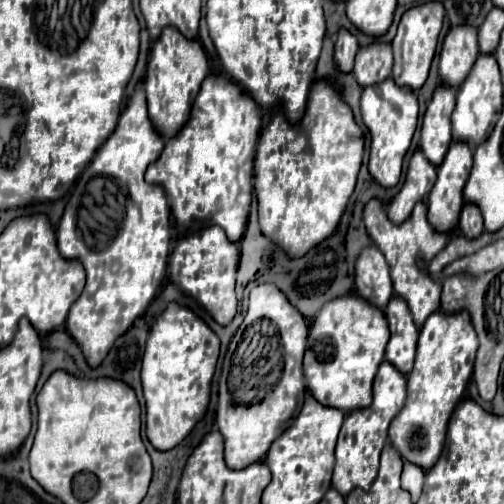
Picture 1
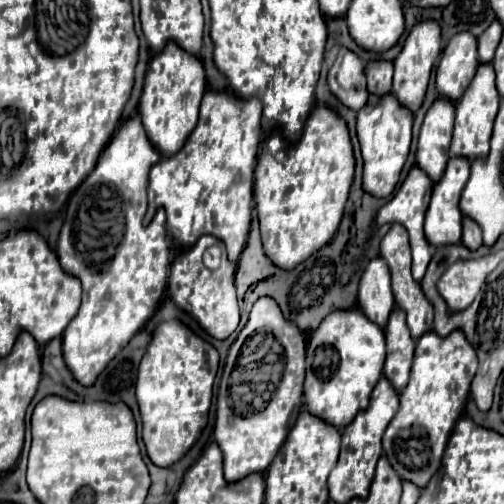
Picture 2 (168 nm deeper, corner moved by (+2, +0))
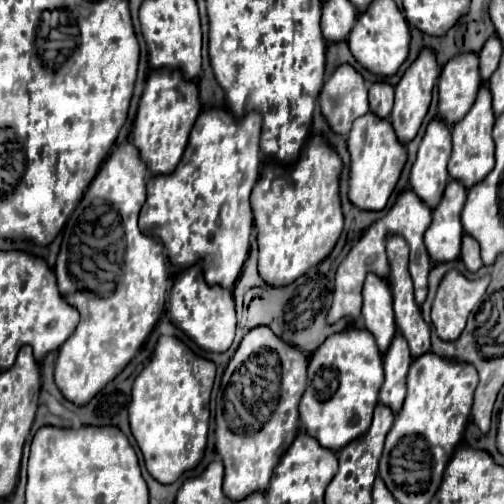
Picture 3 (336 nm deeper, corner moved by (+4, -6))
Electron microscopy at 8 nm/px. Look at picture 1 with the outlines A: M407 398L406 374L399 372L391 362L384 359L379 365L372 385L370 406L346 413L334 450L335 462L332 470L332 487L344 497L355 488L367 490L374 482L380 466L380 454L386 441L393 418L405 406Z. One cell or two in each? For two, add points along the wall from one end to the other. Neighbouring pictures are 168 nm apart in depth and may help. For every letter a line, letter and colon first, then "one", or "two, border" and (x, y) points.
A: one

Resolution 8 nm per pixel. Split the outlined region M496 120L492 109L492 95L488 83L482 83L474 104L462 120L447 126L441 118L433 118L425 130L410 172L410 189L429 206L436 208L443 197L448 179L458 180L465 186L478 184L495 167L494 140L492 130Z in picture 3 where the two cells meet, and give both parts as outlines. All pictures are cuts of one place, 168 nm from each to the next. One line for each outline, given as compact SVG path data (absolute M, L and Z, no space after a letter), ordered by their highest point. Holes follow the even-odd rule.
M482 83L470 111L452 127L452 154L448 161L448 174L450 179L458 180L465 188L469 189L471 185L484 180L495 167L495 145L492 138L495 120L491 90L488 83Z
M441 118L429 122L410 172L410 189L429 206L436 208L443 197L452 154L452 127Z

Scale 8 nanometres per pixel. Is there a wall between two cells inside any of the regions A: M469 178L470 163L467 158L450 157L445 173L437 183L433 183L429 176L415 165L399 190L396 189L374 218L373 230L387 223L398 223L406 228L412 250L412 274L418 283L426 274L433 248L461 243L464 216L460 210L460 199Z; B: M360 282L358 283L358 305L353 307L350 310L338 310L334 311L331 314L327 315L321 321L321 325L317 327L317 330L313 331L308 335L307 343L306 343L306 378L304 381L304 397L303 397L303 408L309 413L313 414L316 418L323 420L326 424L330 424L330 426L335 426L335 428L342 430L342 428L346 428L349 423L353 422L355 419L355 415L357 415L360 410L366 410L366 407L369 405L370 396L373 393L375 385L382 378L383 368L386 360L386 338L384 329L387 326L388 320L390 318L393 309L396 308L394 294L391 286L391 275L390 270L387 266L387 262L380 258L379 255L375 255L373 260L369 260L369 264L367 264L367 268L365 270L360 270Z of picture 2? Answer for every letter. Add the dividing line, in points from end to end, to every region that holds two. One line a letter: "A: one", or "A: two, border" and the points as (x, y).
A: two, border (434, 183), (423, 220), (424, 237), (433, 247)
B: two, border (357, 306), (366, 317), (383, 329)

